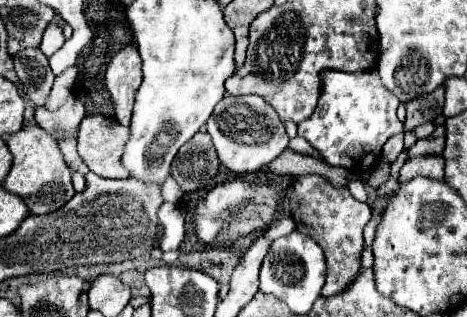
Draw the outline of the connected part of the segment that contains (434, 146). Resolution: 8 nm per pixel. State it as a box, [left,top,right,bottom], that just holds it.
[407,132,445,158]

